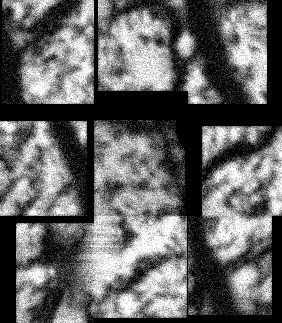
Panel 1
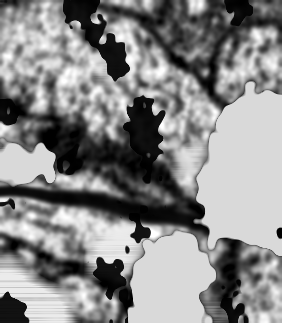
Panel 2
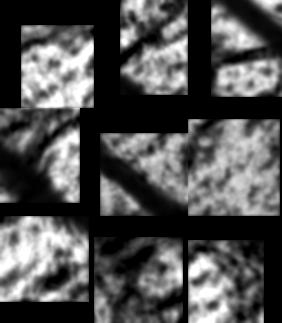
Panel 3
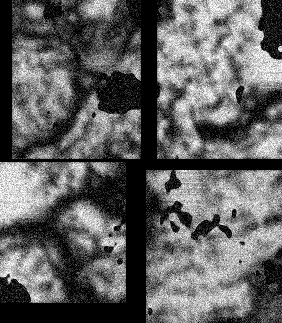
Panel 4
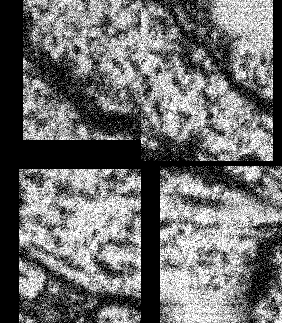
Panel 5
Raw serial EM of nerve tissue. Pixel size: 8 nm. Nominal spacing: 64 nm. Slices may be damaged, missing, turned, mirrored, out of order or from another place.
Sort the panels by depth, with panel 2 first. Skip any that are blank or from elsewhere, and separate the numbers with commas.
2, 5, 4, 3, 1

